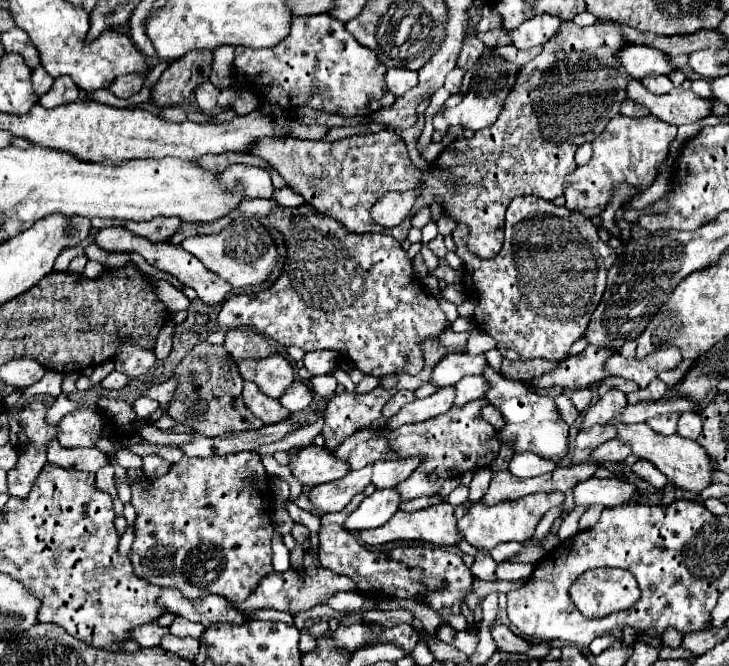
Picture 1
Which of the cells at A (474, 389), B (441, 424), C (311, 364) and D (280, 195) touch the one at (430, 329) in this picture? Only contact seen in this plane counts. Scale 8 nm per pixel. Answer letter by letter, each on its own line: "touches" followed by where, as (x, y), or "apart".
A: apart
B: apart
C: touches (325, 349)
D: touches (291, 206)

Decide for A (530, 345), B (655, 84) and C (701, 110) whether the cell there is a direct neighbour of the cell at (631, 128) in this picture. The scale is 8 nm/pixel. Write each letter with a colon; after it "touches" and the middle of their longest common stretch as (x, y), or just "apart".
A: touches (577, 211)
B: apart
C: touches (663, 120)

